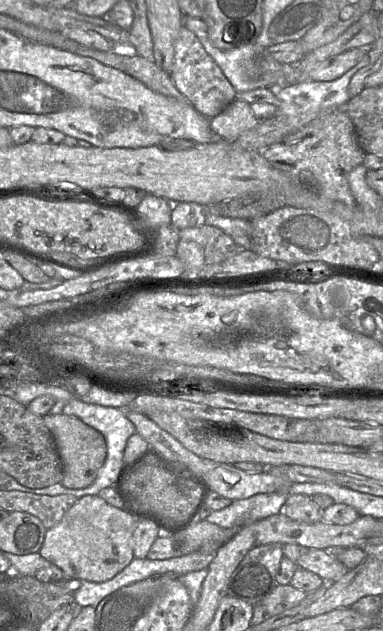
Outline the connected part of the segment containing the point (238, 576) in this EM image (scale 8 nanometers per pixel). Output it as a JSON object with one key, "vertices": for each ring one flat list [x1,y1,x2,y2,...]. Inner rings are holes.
{"vertices":[[282,544,255,545,233,572,228,594,260,605,278,585,276,575,283,557]]}

